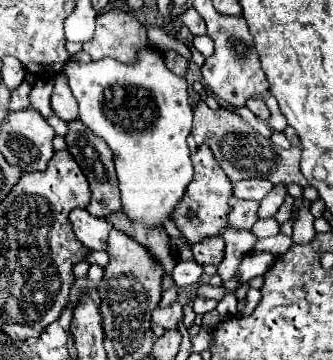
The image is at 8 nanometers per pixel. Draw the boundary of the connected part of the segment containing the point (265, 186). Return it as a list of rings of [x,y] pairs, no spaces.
[[[242,180],[240,184],[234,186],[234,198],[238,200],[262,200],[268,192],[272,190],[272,184],[268,180]]]

